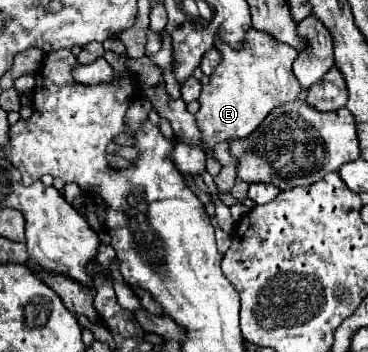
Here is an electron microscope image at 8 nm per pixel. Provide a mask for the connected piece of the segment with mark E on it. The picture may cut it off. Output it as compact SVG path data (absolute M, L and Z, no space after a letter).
M249 30L243 50L233 50L221 40L217 42L217 50L223 52L223 62L211 74L209 84L203 86L199 96L201 108L195 114L197 126L209 148L223 140L247 138L275 106L295 100L301 92L301 86L291 70L297 56L295 48L273 40L269 34Z

